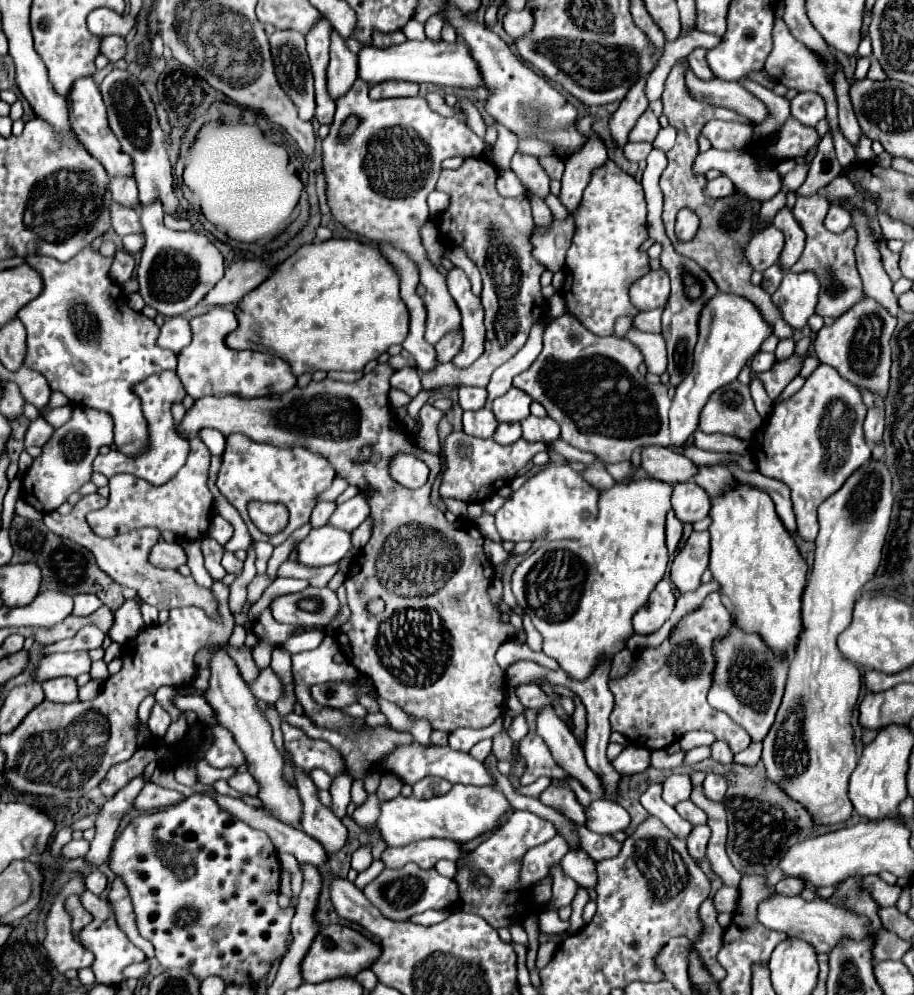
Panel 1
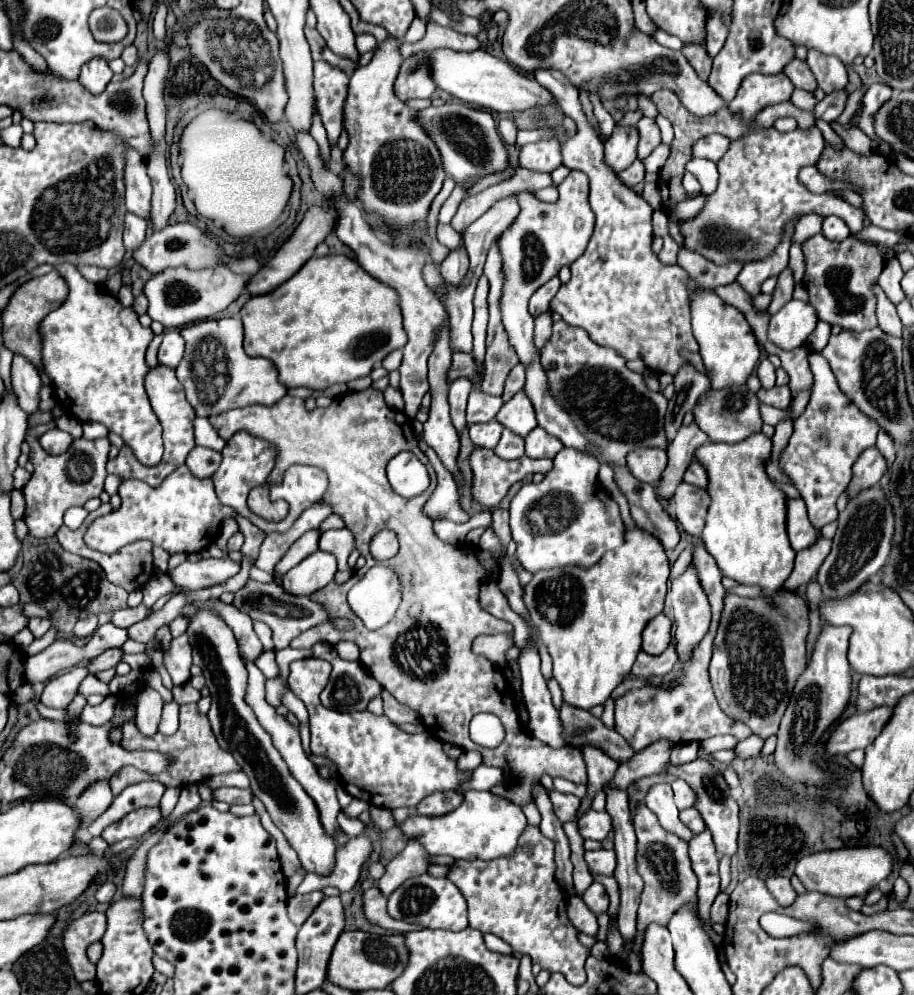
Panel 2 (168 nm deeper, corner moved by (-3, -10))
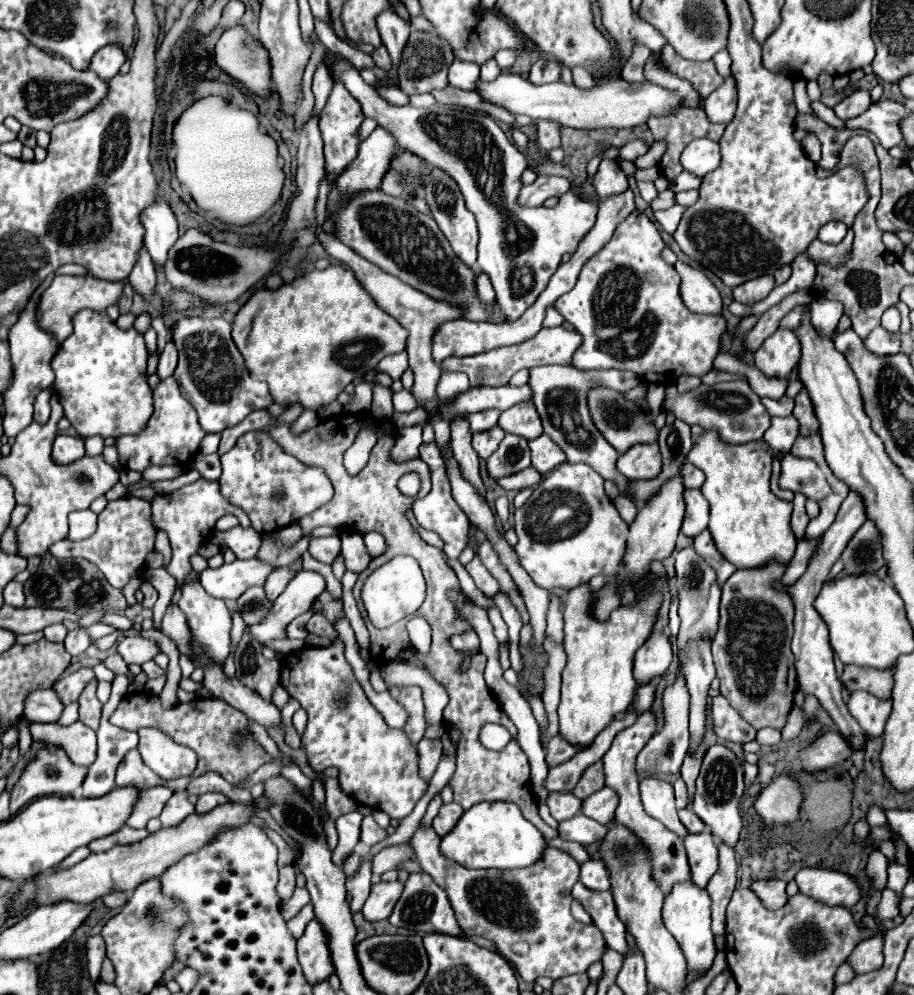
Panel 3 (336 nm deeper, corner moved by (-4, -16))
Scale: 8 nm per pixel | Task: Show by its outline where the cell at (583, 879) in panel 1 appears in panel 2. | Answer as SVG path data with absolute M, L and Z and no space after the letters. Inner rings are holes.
M592 882L592 884L590 884L590 888L584 892L582 900L588 904L588 908L590 908L594 914L608 910L608 894L606 894L604 886L598 884L598 882Z

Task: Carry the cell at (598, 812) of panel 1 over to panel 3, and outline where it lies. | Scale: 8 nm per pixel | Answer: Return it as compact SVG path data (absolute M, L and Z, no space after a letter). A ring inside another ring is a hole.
M581 812L575 818L559 822L559 836L563 840L575 840L583 846L593 844L593 842L601 842L605 832L607 832L607 828L603 824L597 824L595 820L583 816Z

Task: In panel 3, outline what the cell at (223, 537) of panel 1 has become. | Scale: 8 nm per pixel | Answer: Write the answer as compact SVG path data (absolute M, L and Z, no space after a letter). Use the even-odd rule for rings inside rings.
M235 526L227 532L219 532L217 544L231 548L237 558L255 558L261 546L261 534L253 528Z

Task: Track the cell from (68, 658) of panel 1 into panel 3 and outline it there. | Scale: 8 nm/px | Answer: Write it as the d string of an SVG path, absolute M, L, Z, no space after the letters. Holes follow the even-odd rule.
M127 636L119 644L119 654L125 658L127 664L145 664L153 660L161 652L159 644L143 636Z

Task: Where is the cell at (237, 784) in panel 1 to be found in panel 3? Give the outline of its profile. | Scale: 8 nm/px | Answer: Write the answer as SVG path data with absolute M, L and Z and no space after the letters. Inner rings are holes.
M203 794L203 796L199 796L199 800L197 800L197 804L195 804L195 812L197 814L205 814L205 812L211 812L215 806L221 806L221 804L225 804L225 802L229 802L223 794Z

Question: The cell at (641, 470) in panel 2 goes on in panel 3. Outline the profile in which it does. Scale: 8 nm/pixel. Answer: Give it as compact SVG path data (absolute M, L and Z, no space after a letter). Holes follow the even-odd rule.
M637 444L617 460L617 470L629 480L651 480L661 472L661 454L657 444Z

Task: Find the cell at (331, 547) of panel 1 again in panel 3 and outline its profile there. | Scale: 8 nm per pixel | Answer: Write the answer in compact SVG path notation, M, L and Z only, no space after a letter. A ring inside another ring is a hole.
M301 570L293 580L287 584L285 592L273 602L271 610L265 618L257 624L251 624L247 630L249 634L265 644L269 640L283 640L287 638L287 626L293 618L305 614L313 600L325 590L325 580L317 572Z

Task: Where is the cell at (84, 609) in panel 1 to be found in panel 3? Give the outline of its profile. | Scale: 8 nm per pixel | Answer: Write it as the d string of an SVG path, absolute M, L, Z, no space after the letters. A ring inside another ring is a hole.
M75 630L75 632L69 632L69 634L67 634L67 638L65 638L63 644L65 644L65 650L67 650L71 656L79 656L79 654L83 654L83 652L89 648L91 638L87 636L85 630Z

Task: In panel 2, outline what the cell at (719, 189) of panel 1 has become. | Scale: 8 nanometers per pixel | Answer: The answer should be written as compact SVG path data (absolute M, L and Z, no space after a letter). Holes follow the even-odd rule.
M700 194L700 196L694 198L694 200L686 200L686 202L678 204L678 208L676 208L676 218L678 218L678 220L680 220L680 218L684 220L684 218L694 218L694 216L698 216L700 210L704 208L704 202L706 202L706 196Z

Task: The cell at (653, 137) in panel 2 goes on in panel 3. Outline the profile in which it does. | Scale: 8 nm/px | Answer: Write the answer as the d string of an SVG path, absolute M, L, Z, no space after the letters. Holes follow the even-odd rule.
M633 140L633 142L627 142L625 146L619 148L619 158L635 160L635 158L643 156L647 150L649 150L649 146L643 140Z

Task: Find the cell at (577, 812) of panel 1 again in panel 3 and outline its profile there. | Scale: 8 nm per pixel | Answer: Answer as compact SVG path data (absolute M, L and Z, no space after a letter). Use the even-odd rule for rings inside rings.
M553 792L553 794L549 794L547 806L551 810L551 816L557 822L561 822L561 820L567 820L567 818L573 818L579 812L581 800L575 798L571 792Z

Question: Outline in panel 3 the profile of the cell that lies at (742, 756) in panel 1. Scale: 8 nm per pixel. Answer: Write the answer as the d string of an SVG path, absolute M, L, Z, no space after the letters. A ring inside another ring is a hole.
M795 704L795 708L791 708L789 712L789 718L787 718L787 724L783 728L783 740L793 740L799 736L801 728L805 724L805 716L801 712L801 708Z

